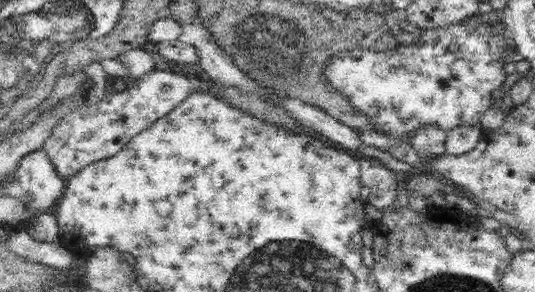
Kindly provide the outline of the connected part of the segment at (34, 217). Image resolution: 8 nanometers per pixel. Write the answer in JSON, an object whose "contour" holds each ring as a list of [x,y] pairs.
{"contour":[[[36,150],[27,155],[17,171],[17,180],[23,189],[22,206],[26,219],[22,224],[29,229],[36,227],[43,213],[54,213],[63,197],[66,183],[63,181],[44,153]]]}

